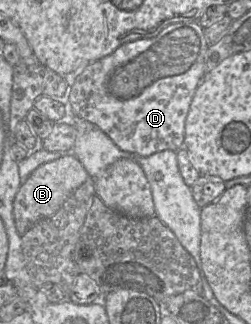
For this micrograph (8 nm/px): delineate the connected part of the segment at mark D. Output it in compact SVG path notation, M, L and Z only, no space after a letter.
M177 22L166 26L154 37L138 39L120 45L113 53L104 58L92 62L77 74L70 76L71 86L65 97L70 116L84 119L100 128L115 144L123 150L140 156L150 156L163 150L177 151L184 147L185 120L190 108L195 91L206 74L206 54L209 43L202 28L197 22Z

